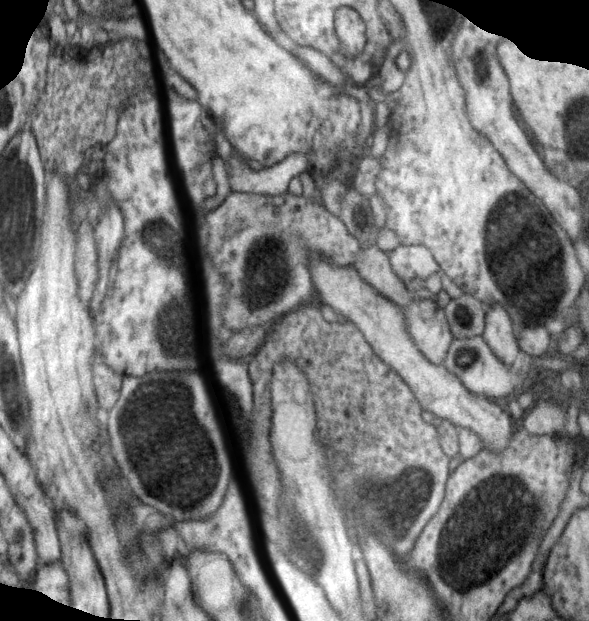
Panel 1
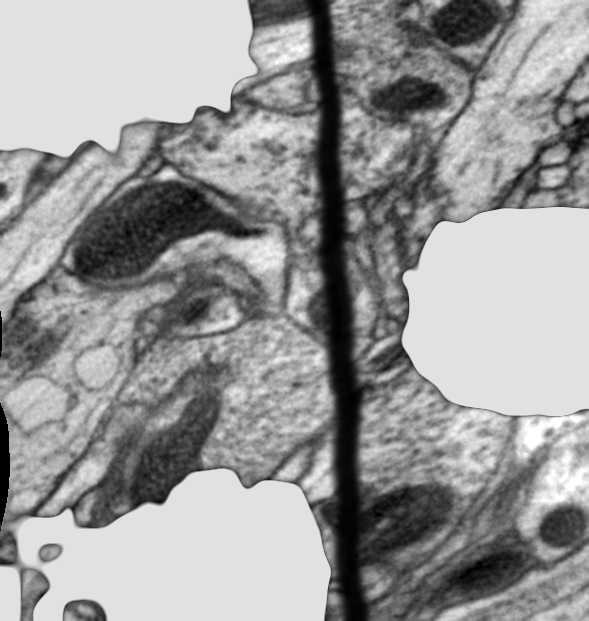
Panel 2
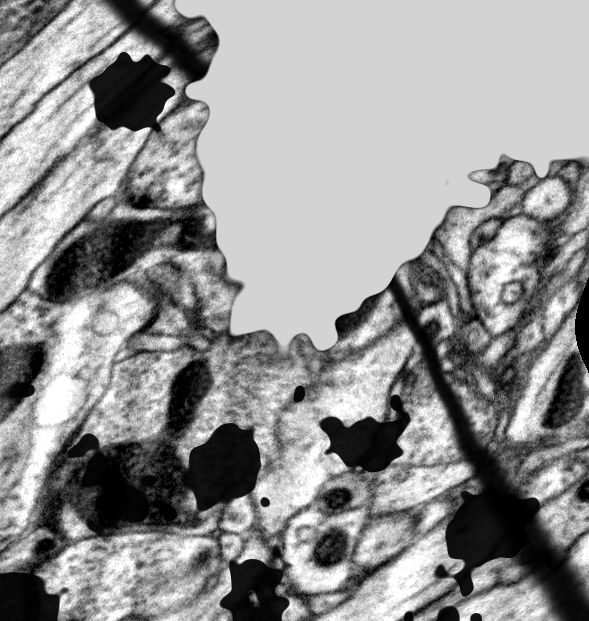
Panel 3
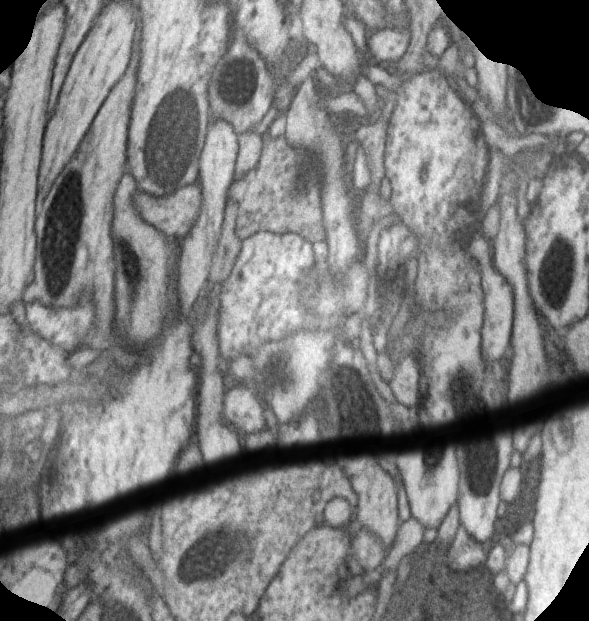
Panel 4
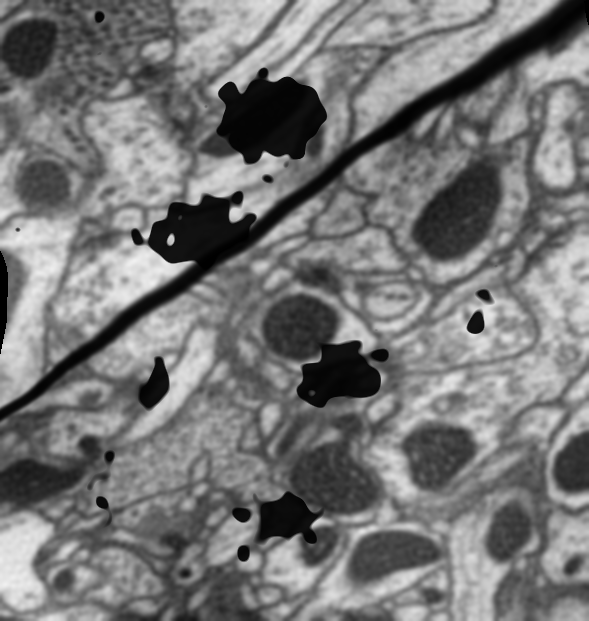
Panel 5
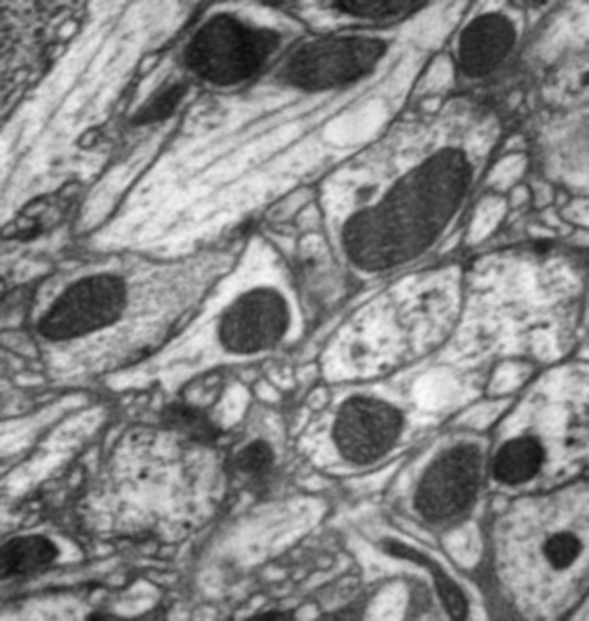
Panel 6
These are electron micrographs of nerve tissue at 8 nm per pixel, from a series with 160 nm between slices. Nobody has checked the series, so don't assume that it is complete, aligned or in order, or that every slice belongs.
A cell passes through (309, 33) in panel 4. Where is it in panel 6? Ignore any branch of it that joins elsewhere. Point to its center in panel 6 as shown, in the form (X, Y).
(490, 210)

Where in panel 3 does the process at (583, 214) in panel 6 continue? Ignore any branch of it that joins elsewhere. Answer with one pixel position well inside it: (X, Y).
(548, 200)

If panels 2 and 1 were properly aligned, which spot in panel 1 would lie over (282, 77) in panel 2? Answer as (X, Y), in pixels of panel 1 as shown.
(84, 245)

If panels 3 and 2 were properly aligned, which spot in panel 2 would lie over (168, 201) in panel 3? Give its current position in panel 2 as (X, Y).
(213, 174)

